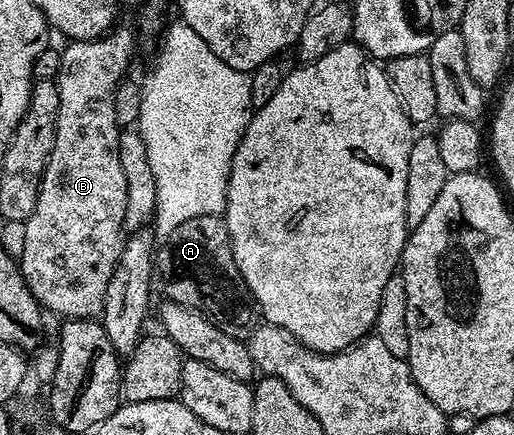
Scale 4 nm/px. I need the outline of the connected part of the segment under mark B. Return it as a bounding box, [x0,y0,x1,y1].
[20,29,134,320]

